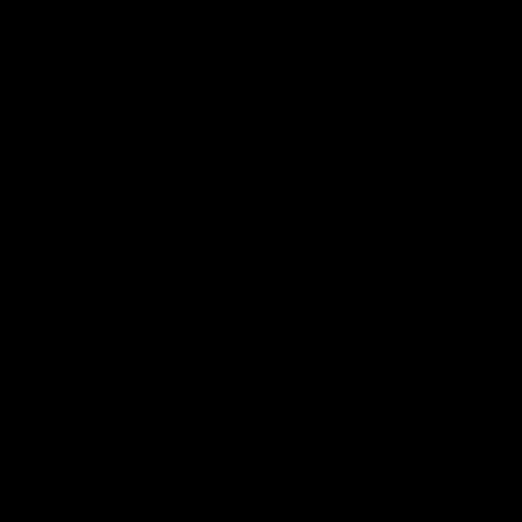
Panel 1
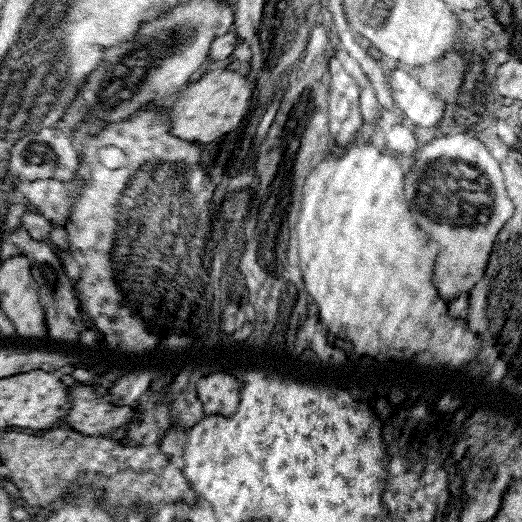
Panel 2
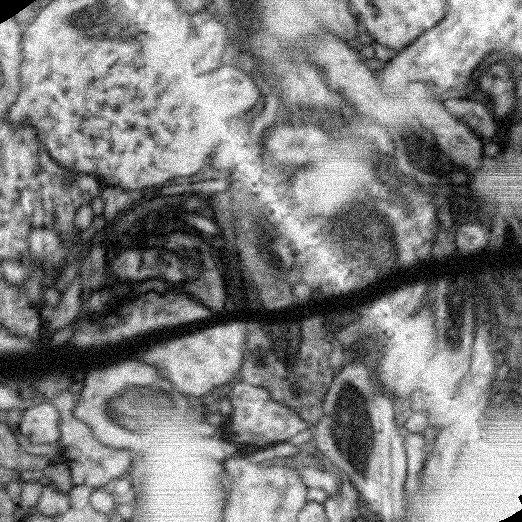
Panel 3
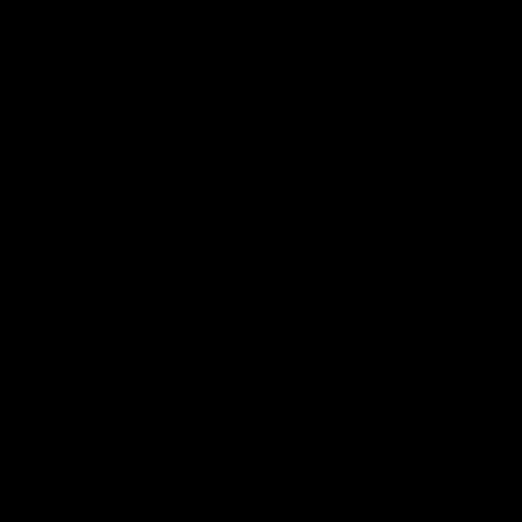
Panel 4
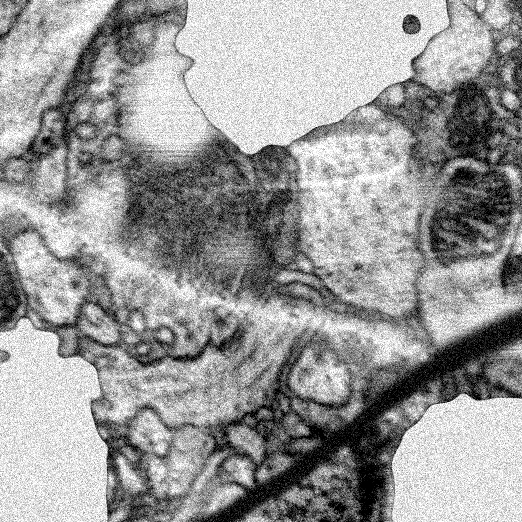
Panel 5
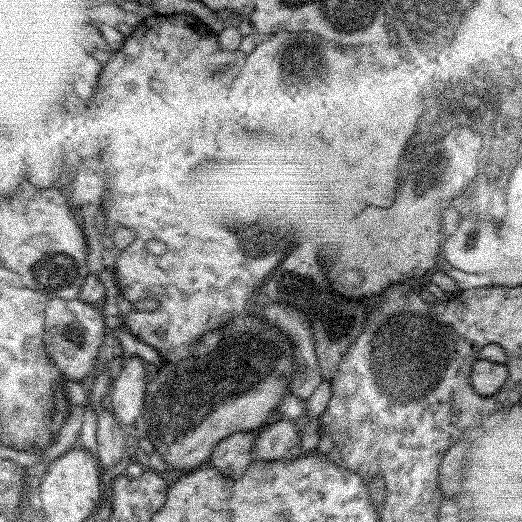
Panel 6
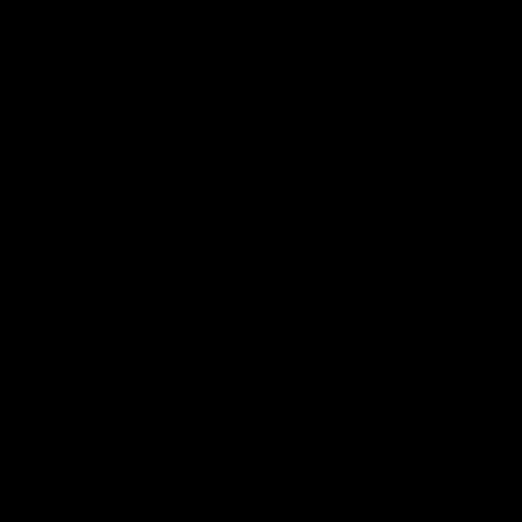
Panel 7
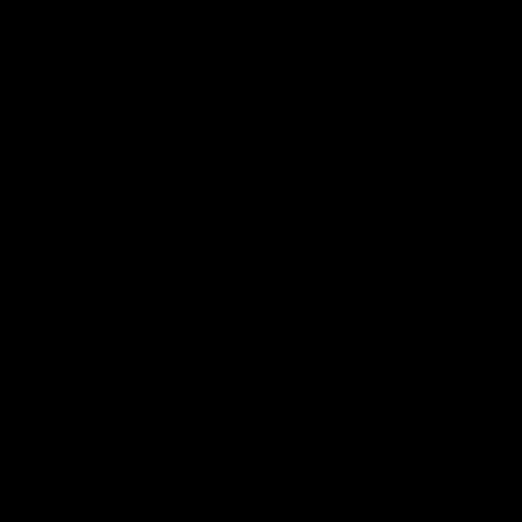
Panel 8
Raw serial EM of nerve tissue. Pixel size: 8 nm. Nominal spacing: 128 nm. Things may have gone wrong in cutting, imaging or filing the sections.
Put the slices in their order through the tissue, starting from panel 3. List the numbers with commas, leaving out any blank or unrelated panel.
3, 2, 5, 6

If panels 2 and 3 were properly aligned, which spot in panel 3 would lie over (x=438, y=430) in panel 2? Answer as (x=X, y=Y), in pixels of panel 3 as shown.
(x=26, y=190)

